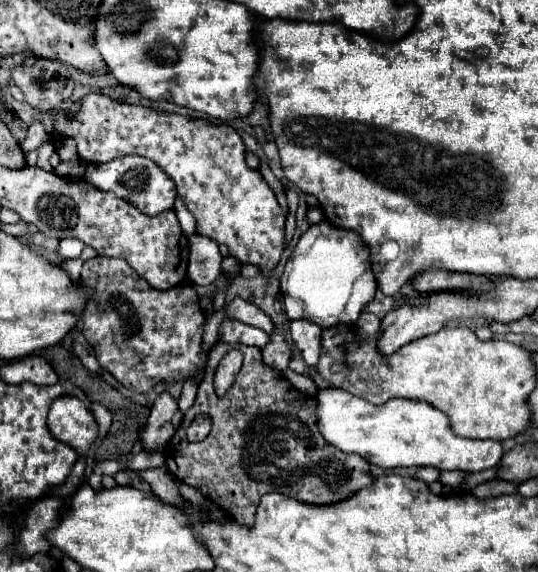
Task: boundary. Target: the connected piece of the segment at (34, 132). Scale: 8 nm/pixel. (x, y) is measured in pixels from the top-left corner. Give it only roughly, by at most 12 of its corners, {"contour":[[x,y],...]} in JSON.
{"contour":[[41,124],[29,126],[21,148],[25,152],[37,150],[49,140]]}

